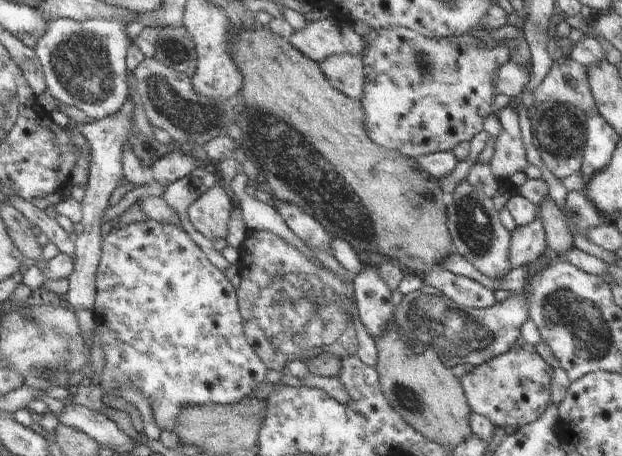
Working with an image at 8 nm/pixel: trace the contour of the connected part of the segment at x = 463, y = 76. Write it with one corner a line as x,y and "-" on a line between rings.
391,27
390,29
376,29
373,28
373,32
364,36
368,42
367,56
362,58
363,64
365,65
365,74
367,75
365,96
360,101
364,106
366,112
366,125
369,136
381,145
383,148
389,149
390,151
400,153
401,156
409,157
410,159
420,159
425,155
434,153
440,153
443,151
454,151
454,146
463,141
469,141
475,134
483,130
482,118
490,115
490,106
494,93
491,79
494,72
503,66
502,62
508,61
508,54
506,54
506,44
510,40
509,38
502,39
496,48
493,49
479,49
472,46
465,46
455,44
453,39
434,39
423,36
421,33
415,32
414,30
405,27

